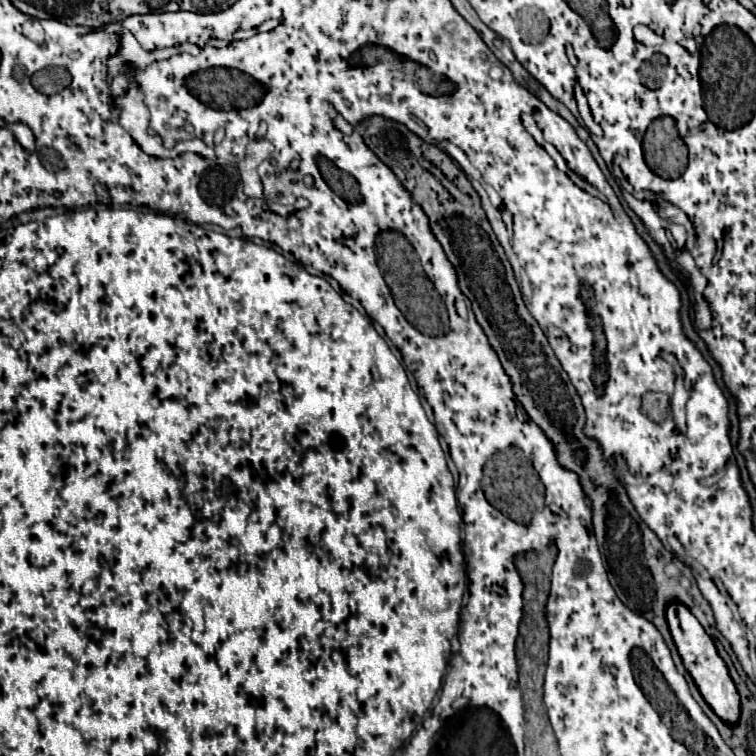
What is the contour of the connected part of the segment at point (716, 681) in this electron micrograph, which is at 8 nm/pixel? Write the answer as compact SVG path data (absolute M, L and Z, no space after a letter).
M669 602L667 608L665 608L665 616L667 616L667 624L669 624L671 636L675 640L675 646L679 650L681 658L683 658L683 664L689 670L689 674L693 676L693 680L695 680L701 696L705 698L705 702L725 722L737 722L737 718L739 718L739 694L737 694L737 688L735 688L735 684L729 676L725 662L717 654L717 648L715 648L713 640L709 638L709 634L703 630L703 626L691 614L691 610L681 602Z

